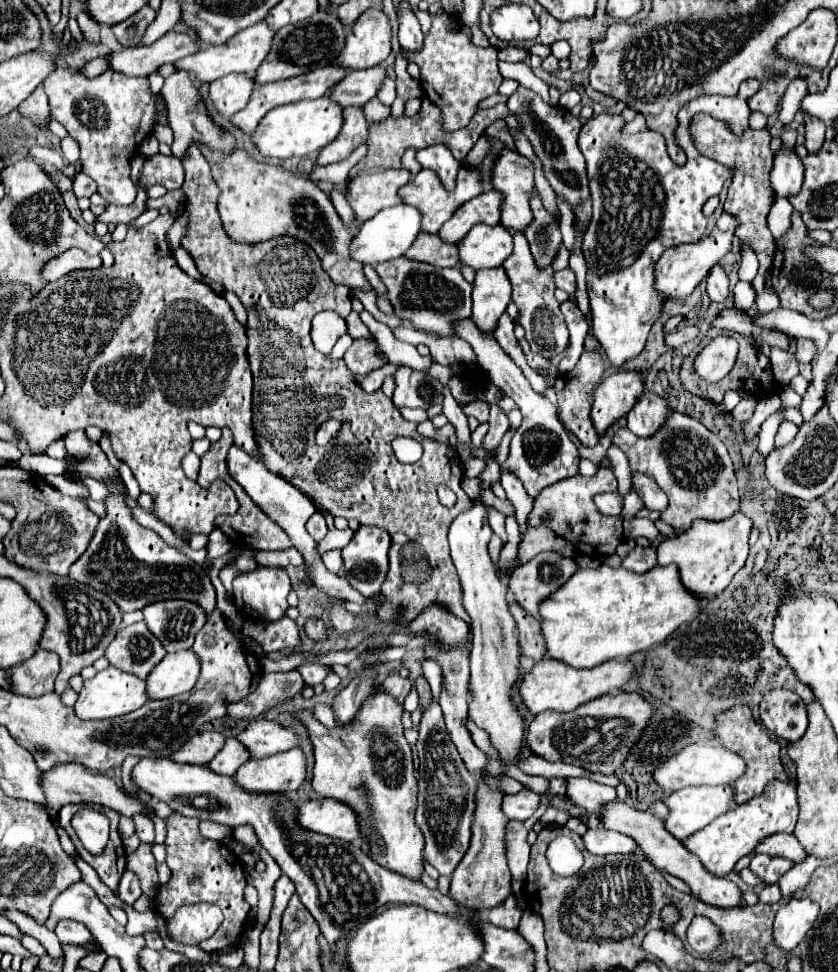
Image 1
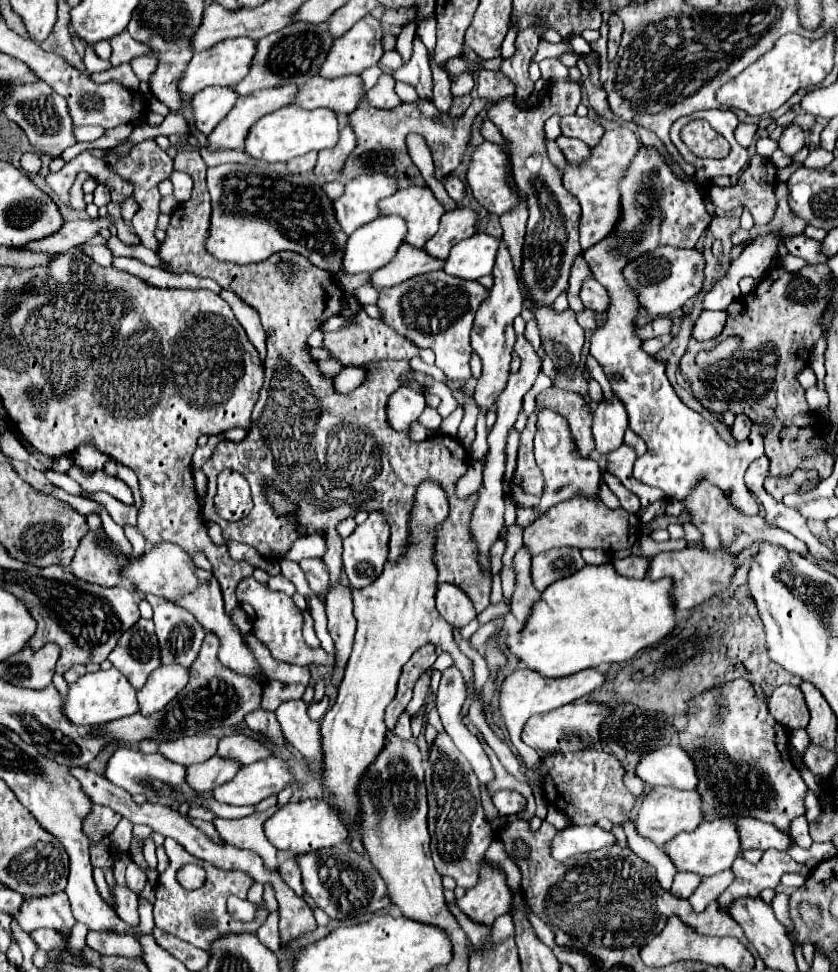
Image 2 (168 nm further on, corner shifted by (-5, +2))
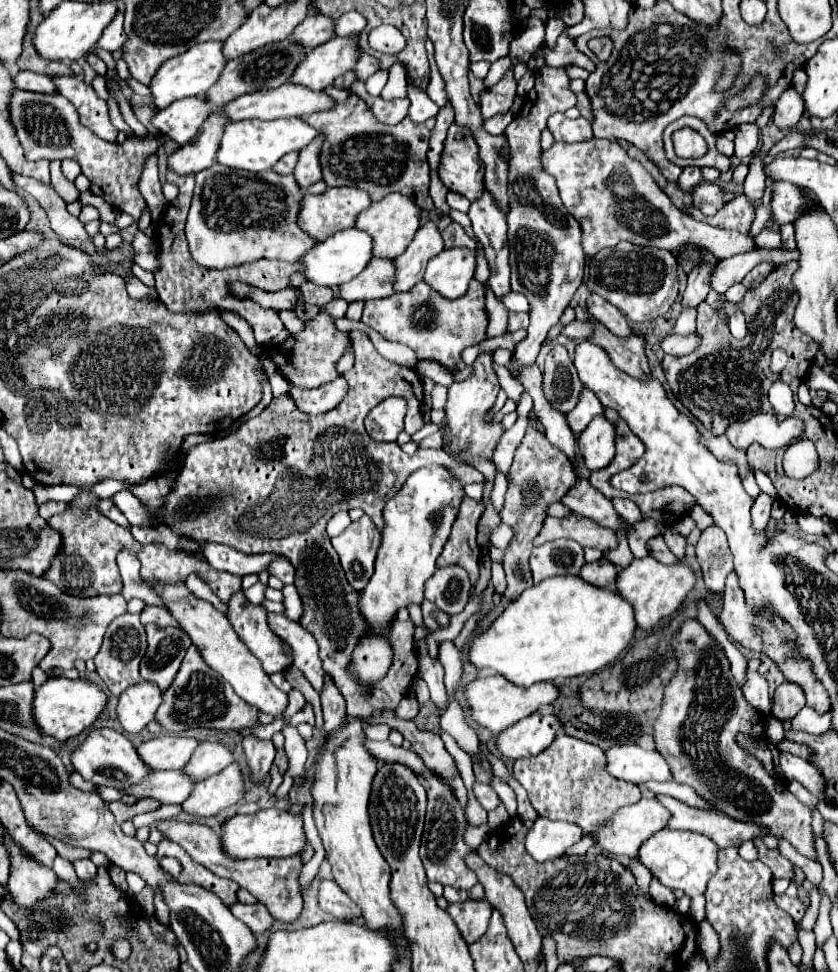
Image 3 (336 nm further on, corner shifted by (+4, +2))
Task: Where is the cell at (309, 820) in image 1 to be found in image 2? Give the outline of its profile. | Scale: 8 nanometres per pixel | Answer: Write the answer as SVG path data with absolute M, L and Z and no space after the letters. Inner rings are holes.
M304 799L298 803L288 803L280 811L276 811L264 823L264 833L276 849L286 849L290 853L308 853L322 847L334 847L346 843L350 831L342 823L336 807L332 807L324 799Z

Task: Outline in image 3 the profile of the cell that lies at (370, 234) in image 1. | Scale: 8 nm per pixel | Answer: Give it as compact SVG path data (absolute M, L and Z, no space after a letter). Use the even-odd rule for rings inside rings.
M351 227L351 229L343 229L343 231L327 237L325 241L315 243L305 255L301 255L299 273L307 281L311 281L319 287L335 287L335 285L339 287L339 285L351 281L353 277L357 277L365 269L369 259L371 259L371 237L367 237L367 233L359 233L359 229Z

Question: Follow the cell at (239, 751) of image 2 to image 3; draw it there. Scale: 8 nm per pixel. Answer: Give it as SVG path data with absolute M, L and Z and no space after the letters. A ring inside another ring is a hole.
M199 743L189 763L183 767L183 773L191 781L203 781L219 771L223 771L229 763L233 763L233 753L221 743Z

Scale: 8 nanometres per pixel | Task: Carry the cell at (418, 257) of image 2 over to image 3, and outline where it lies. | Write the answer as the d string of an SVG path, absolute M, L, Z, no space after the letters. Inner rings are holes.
M373 257L357 277L339 287L339 297L347 303L389 297L393 293L391 277L395 277L395 269L391 269L391 265L393 261Z

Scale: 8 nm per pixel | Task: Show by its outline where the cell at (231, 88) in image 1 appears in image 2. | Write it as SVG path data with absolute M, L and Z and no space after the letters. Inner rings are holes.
M208 87L196 93L192 99L196 127L210 135L212 129L232 111L238 97L240 95L234 87Z

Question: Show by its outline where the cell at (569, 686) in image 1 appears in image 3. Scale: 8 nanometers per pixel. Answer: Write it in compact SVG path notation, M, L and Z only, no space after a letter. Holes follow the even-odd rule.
M489 675L489 677L479 677L463 687L465 699L471 709L471 719L479 723L481 727L487 727L495 735L501 733L503 729L511 727L511 723L517 723L523 717L529 717L535 713L541 705L553 703L557 699L557 687L553 683L535 683L531 687L515 687L509 681L503 681L499 675Z

